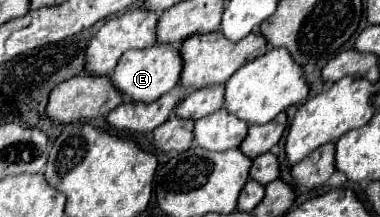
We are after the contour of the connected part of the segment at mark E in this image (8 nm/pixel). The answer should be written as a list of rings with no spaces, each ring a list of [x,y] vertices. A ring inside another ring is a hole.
[[[152,45],[148,49],[128,49],[112,71],[112,81],[118,91],[130,101],[156,101],[180,81],[180,45]]]

